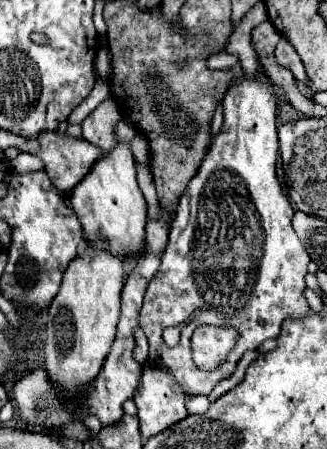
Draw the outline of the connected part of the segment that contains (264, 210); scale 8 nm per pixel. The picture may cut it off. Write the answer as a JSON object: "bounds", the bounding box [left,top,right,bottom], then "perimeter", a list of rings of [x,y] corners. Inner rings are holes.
{"bounds":[139,77,311,397],"perimeter":[[[245,77],[227,89],[223,107],[225,123],[177,205],[169,245],[161,257],[159,271],[147,285],[139,315],[139,327],[149,341],[149,365],[171,373],[187,397],[209,395],[219,381],[233,375],[233,369],[245,351],[257,349],[263,341],[279,337],[283,319],[303,317],[309,311],[303,289],[311,257],[291,227],[295,211],[275,173],[279,153],[275,85],[267,77]],[[199,325],[235,327],[239,333],[235,347],[215,371],[201,371],[191,359],[191,335]],[[167,327],[181,329],[181,339],[175,347],[167,347],[161,337]]]}

